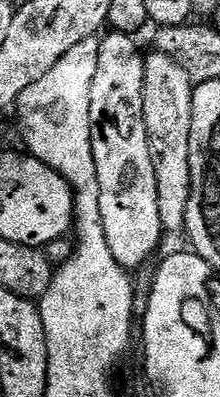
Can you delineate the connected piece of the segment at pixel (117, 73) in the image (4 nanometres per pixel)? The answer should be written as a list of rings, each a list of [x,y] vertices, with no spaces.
[[[107,31],[98,40],[98,61],[96,62],[96,78],[92,78],[92,106],[90,107],[90,125],[92,126],[92,158],[96,158],[96,178],[100,178],[100,218],[104,222],[104,238],[108,238],[108,250],[112,250],[112,258],[120,262],[120,266],[127,270],[135,270],[158,248],[158,243],[164,239],[162,223],[160,222],[160,202],[156,198],[156,170],[150,153],[148,134],[144,126],[144,74],[146,61],[144,52],[138,49],[133,35],[125,32]]]

